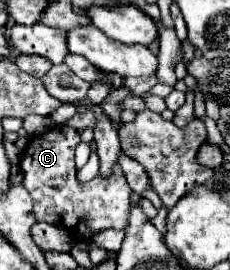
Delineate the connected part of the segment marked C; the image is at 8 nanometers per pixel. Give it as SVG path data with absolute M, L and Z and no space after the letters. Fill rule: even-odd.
M55 126L39 138L31 138L29 146L21 154L23 186L33 198L33 212L39 222L61 224L77 234L77 238L91 238L107 228L123 230L129 220L129 196L131 188L121 168L111 174L113 178L95 176L87 184L77 182L74 154L79 144L79 132L69 126ZM103 200L103 202L97 202Z

